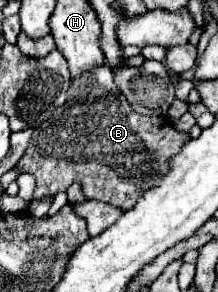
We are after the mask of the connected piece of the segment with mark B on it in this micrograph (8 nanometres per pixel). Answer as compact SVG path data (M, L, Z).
M98 65L92 73L84 73L84 77L74 77L68 89L68 101L52 113L44 125L36 127L32 133L32 141L20 159L20 173L32 173L36 177L34 201L42 201L46 197L54 197L60 191L66 191L72 183L82 187L86 199L96 199L110 203L122 211L128 211L136 205L138 197L154 187L162 175L168 173L168 161L180 153L182 145L190 141L188 133L178 133L166 117L146 117L138 115L126 101L126 97L118 91L112 69L108 65Z

